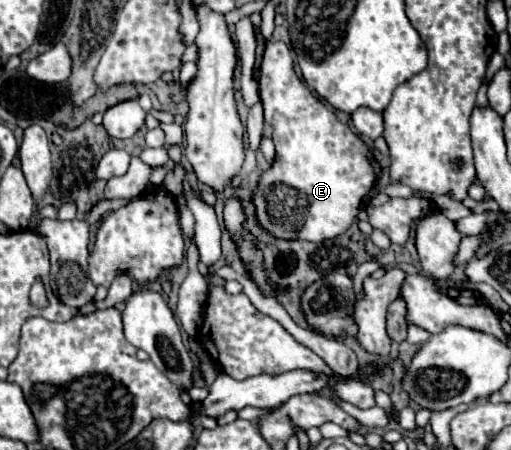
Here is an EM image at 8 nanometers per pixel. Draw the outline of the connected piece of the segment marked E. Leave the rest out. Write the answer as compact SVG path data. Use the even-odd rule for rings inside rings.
M282 40L266 42L260 64L260 98L264 104L264 118L274 128L272 140L276 146L274 164L262 174L258 192L254 194L256 216L260 226L270 230L276 238L300 238L308 242L324 242L344 234L356 220L362 200L370 194L376 174L372 168L372 150L356 136L336 114L326 108L294 72L294 62L288 46Z

